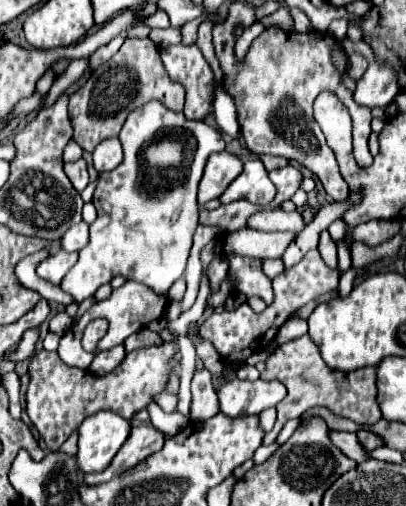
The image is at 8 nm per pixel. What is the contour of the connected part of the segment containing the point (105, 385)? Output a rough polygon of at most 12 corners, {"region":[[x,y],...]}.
{"region":[[176,344],[126,354],[110,374],[30,362],[28,416],[48,450],[84,418],[132,418],[164,390]]}

